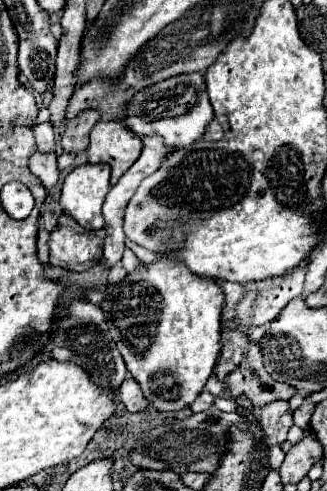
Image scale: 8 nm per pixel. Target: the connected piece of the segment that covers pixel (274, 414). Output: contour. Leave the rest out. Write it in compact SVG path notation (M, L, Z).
M271 401L261 411L261 425L265 433L283 443L287 439L287 431L293 427L293 411L287 401Z

